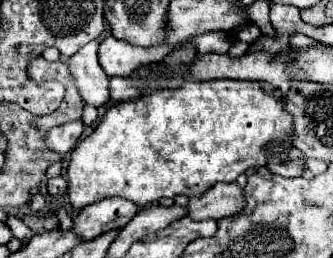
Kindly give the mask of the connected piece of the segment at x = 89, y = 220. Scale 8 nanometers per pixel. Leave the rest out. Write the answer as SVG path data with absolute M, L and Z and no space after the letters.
M105 198L89 208L79 210L73 220L73 230L85 240L93 240L105 232L121 230L137 214L137 210L139 208L131 200Z

